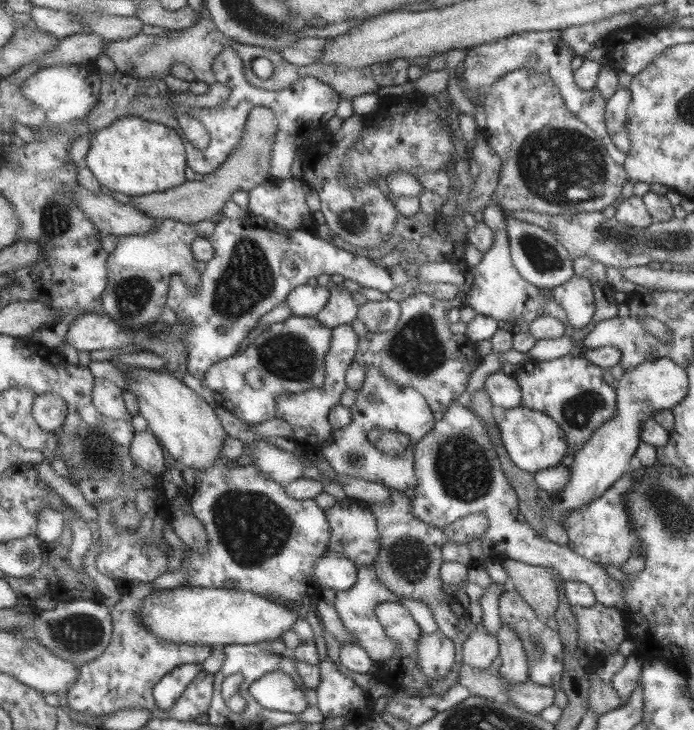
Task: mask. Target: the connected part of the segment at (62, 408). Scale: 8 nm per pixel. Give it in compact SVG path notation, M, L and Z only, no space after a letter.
M58 394L37 395L32 408L32 416L38 426L54 435L56 430L62 429L66 420L68 408L65 401Z

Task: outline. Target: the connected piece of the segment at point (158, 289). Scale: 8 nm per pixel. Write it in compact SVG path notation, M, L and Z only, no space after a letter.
M171 218L161 219L158 225L154 225L150 231L144 234L124 235L118 237L118 243L114 252L109 254L107 263L108 282L106 290L102 293L102 309L106 315L118 321L122 327L138 327L155 323L158 321L164 309L169 292L170 277L178 274L182 282L190 288L192 292L198 290L198 284L202 282L201 273L198 272L197 261L194 258L192 244L198 238L205 238L202 233L198 233L194 225L183 223Z

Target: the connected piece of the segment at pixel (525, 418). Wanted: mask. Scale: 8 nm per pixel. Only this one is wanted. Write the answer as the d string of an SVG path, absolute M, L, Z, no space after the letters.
M524 406L507 409L500 422L503 444L512 462L522 470L536 474L541 470L556 467L567 455L568 438L566 432L550 416Z

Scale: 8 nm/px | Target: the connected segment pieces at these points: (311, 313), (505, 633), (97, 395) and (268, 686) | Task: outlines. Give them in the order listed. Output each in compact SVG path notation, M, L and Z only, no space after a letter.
M306 284L297 286L284 300L292 315L315 317L330 300L330 287Z
M502 624L498 632L499 656L503 661L499 669L499 676L508 685L520 685L527 682L528 662L524 653L522 642L516 637L517 633L512 631L507 625Z
M96 378L93 388L93 406L104 416L131 422L133 416L126 409L122 394L123 390L114 382L106 378Z
M281 671L265 673L246 694L252 694L264 708L300 713L308 708L304 689L296 676Z

